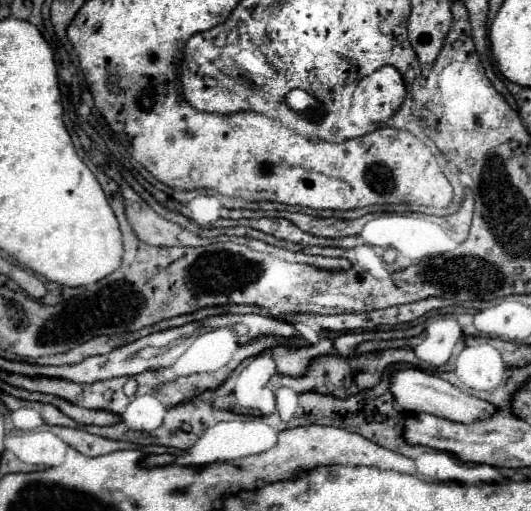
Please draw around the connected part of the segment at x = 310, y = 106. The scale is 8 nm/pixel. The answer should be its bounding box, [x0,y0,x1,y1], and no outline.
[285,88,323,122]

